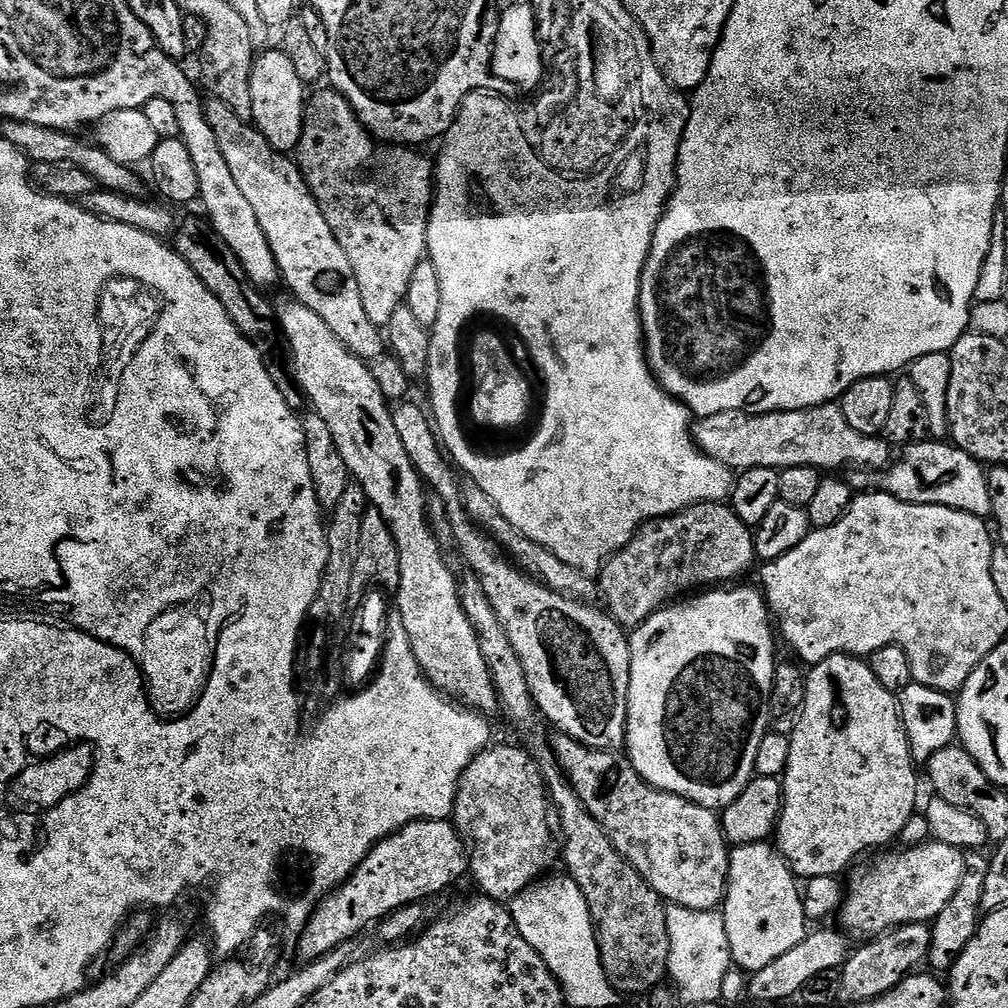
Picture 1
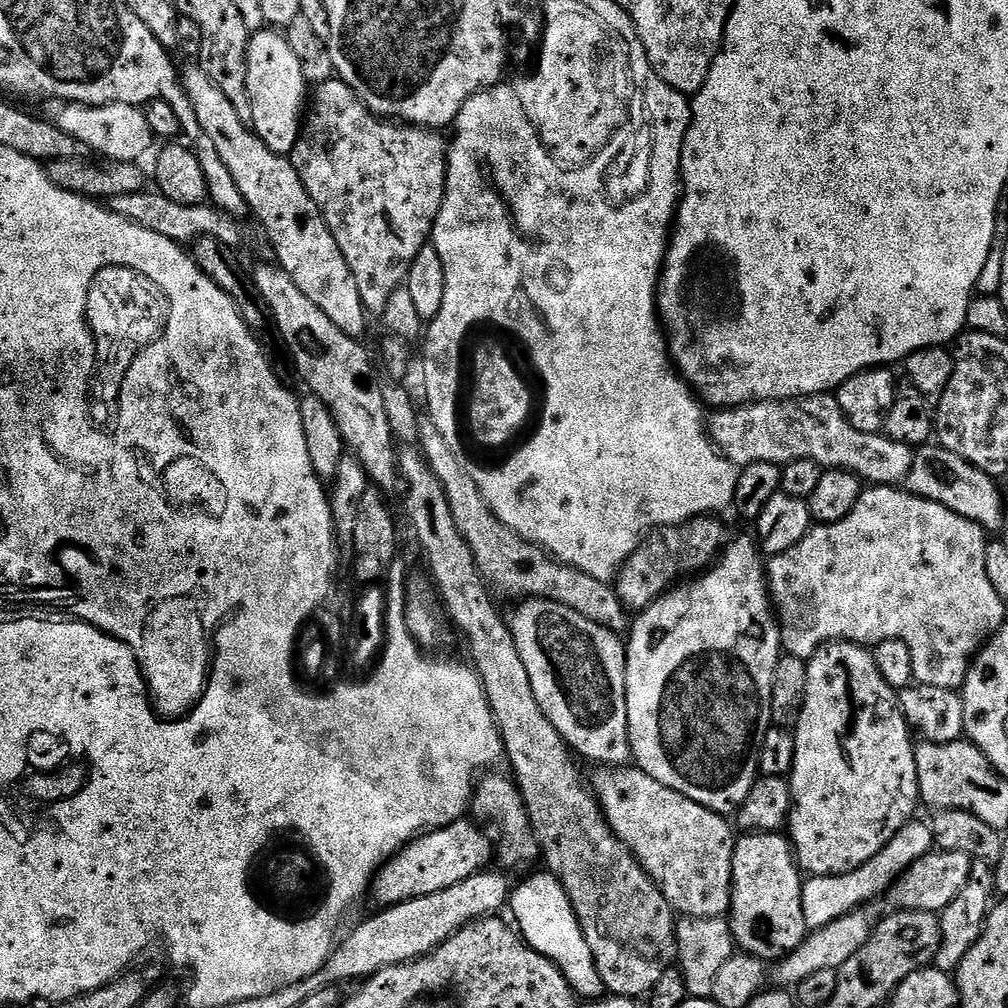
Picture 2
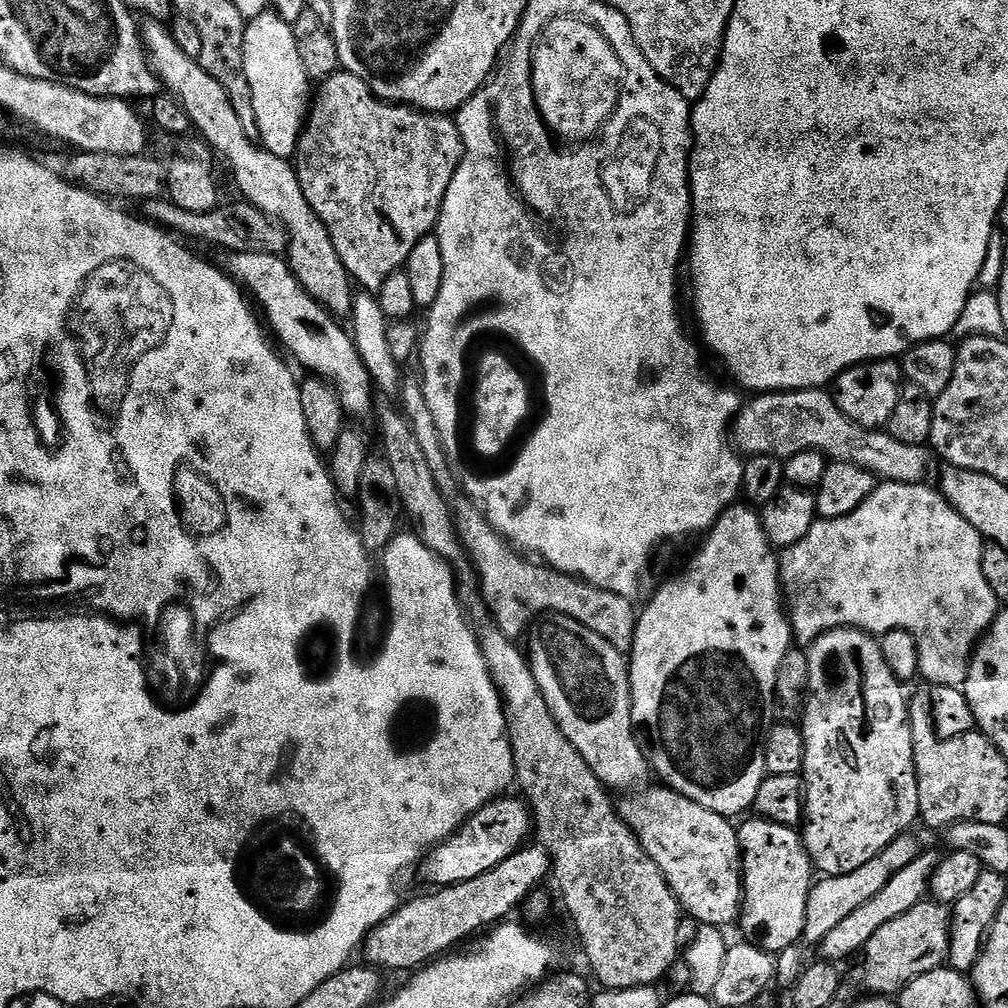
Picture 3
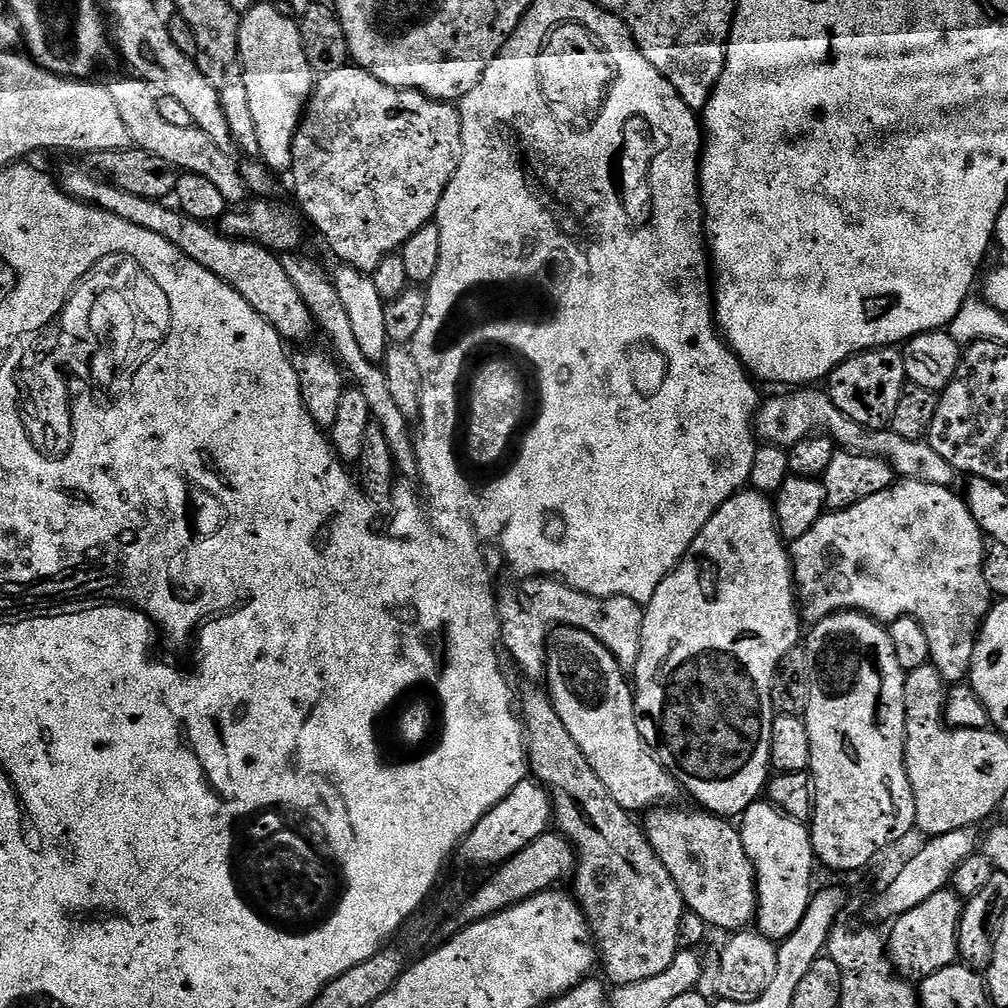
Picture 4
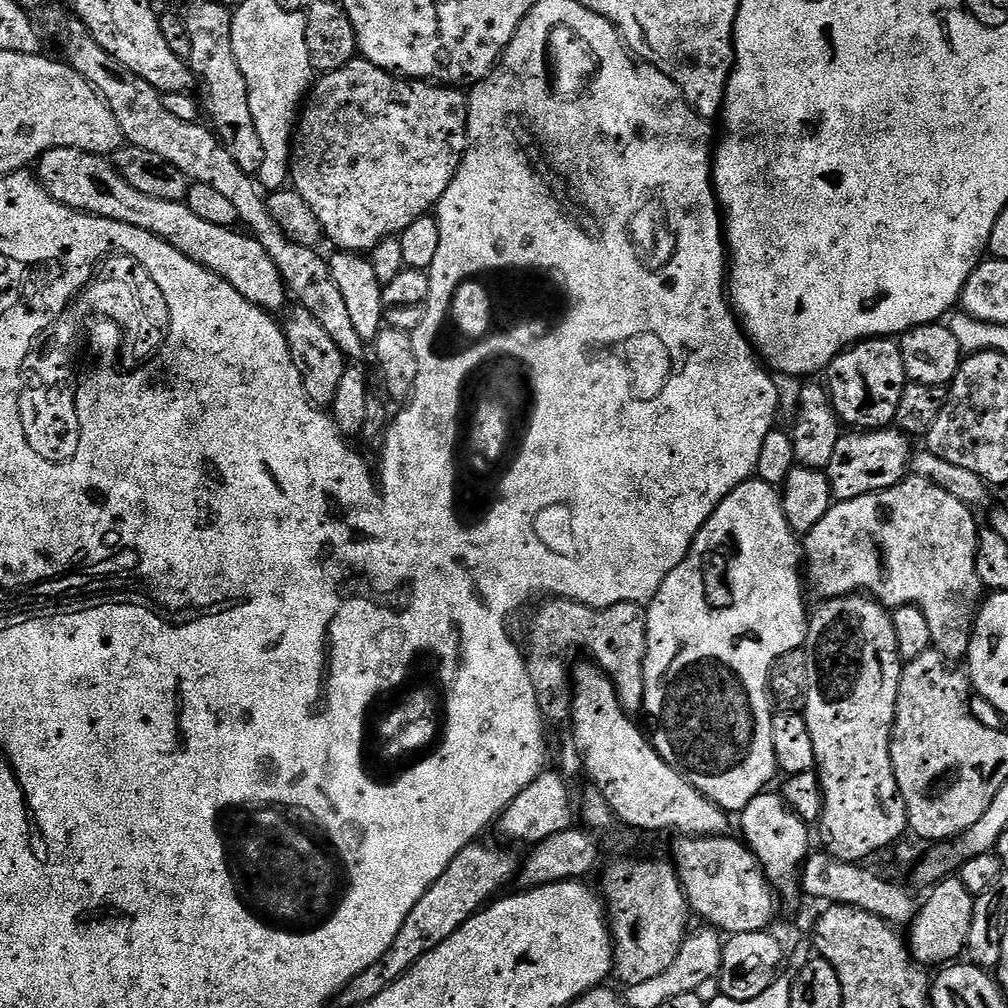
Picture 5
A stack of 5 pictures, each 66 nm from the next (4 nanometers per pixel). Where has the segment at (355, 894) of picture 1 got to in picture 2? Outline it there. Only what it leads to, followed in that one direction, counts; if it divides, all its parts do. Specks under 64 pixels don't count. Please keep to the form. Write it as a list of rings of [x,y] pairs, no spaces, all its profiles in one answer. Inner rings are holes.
[[[461,818],[445,828],[431,829],[409,840],[380,865],[374,877],[377,905],[391,906],[426,894],[438,894],[438,890],[458,886],[458,882],[466,882],[466,878],[485,871],[488,859],[494,856],[494,840],[479,827],[483,828],[471,819]]]

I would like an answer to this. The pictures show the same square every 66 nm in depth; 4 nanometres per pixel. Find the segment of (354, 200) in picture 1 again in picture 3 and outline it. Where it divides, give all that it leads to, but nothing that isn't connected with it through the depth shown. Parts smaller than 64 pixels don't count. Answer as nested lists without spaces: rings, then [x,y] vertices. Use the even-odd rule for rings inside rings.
[[[341,70],[315,89],[297,143],[294,167],[302,194],[306,194],[306,202],[326,226],[348,275],[364,287],[361,289],[365,293],[379,294],[386,278],[407,264],[410,250],[422,238],[435,233],[446,190],[450,190],[450,178],[454,178],[463,158],[464,143],[451,115],[389,104],[377,98],[362,78]]]

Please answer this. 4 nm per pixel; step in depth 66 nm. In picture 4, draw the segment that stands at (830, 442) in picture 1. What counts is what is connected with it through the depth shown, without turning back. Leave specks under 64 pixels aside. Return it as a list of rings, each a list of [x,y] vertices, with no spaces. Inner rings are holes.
[[[792,390],[789,396],[772,396],[763,401],[760,411],[754,421],[754,432],[763,443],[773,444],[782,449],[789,449],[808,437],[823,434],[836,445],[837,449],[846,452],[857,452],[867,456],[883,456],[891,466],[893,473],[900,480],[926,482],[930,486],[952,488],[958,473],[946,458],[941,458],[935,452],[934,446],[928,444],[927,439],[911,440],[902,438],[891,430],[873,430],[863,428],[854,418],[846,418],[838,406],[828,397],[827,391]]]

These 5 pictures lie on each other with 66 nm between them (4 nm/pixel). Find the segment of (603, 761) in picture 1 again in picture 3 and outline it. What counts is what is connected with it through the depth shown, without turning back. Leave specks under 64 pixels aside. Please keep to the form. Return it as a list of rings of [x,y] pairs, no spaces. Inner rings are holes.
[[[641,787],[639,790],[625,795],[628,797],[622,802],[619,801],[618,804],[621,818],[638,838],[642,850],[646,850],[646,854],[650,854],[650,858],[654,858],[658,870],[662,870],[681,909],[687,915],[689,912],[697,920],[697,925],[708,925],[721,930],[727,929],[727,924],[735,925],[740,919],[740,909],[744,898],[740,833],[737,825],[729,817],[714,814],[714,810],[706,810],[706,806],[698,806],[698,802],[678,794],[670,787],[659,787]]]

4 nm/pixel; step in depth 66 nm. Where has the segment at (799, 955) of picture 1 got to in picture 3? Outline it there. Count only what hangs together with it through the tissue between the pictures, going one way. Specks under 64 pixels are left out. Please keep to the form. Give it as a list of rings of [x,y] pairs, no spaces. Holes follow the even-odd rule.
[[[928,850],[921,851],[920,855],[914,858],[905,869],[894,874],[890,878],[890,882],[886,883],[886,886],[882,887],[874,898],[867,899],[858,910],[851,911],[830,934],[827,934],[822,943],[823,959],[829,962],[841,962],[840,960],[854,952],[863,953],[866,942],[870,942],[870,938],[874,938],[874,933],[882,930],[882,926],[886,926],[886,922],[894,922],[894,918],[906,914],[906,910],[910,910],[929,895],[932,875],[937,863],[938,856]]]

